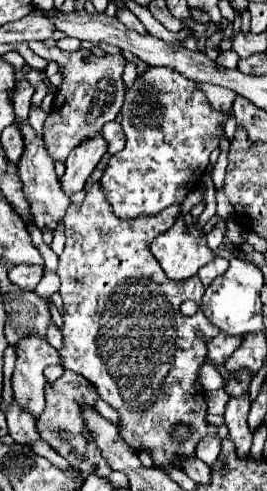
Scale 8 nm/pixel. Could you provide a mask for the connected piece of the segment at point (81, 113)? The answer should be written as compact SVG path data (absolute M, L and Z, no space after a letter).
M29 42L29 48L37 56L45 60L53 60L59 66L63 66L63 74L61 74L63 84L57 90L53 108L45 120L43 140L53 160L65 162L71 148L75 148L75 144L99 132L105 122L117 118L123 104L123 92L125 92L125 84L121 78L125 68L125 58L121 54L107 54L103 58L97 58L89 50L63 52L57 46L47 46L43 42Z

